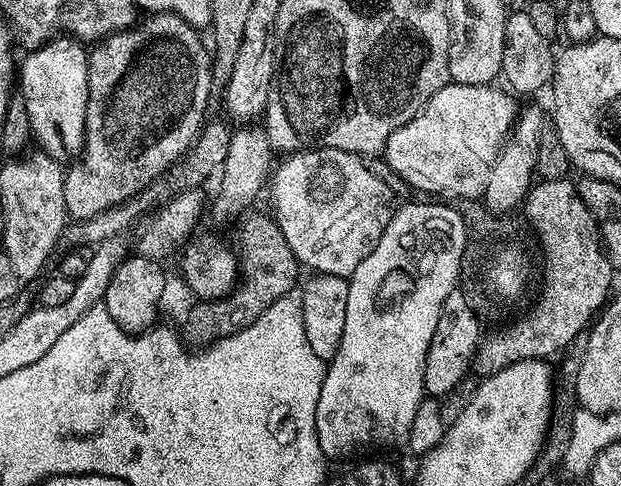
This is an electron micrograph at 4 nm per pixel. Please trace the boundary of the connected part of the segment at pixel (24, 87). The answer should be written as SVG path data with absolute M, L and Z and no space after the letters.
M60 34L31 49L25 55L28 57L18 64L18 94L26 102L33 137L41 143L41 151L61 162L75 161L84 150L88 53L89 49L81 41Z

